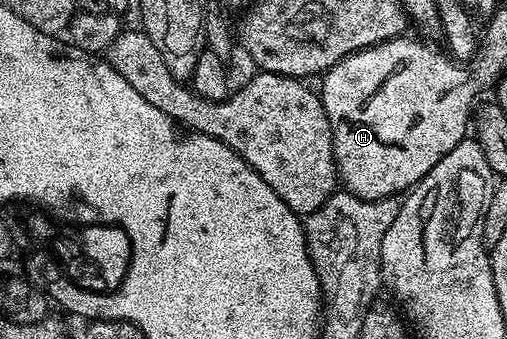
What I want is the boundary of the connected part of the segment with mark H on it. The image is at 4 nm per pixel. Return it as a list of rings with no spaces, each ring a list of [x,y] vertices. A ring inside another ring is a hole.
[[[401,35],[395,40],[386,40],[372,48],[362,48],[360,52],[355,52],[352,56],[346,56],[341,62],[337,62],[322,77],[323,88],[321,87],[321,99],[325,106],[325,114],[331,123],[331,133],[333,134],[333,154],[335,155],[335,171],[342,187],[346,191],[352,192],[355,196],[360,196],[362,200],[384,200],[387,196],[406,193],[415,187],[453,146],[460,144],[468,135],[469,125],[473,120],[473,104],[471,108],[471,88],[472,81],[468,73],[463,72],[458,63],[452,60],[446,51],[434,48],[431,44],[426,44],[423,40],[407,40],[406,35]]]

